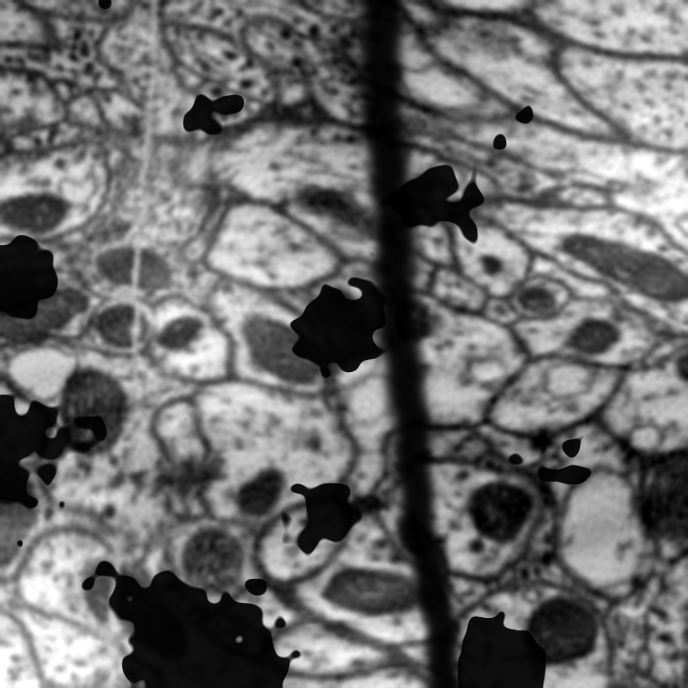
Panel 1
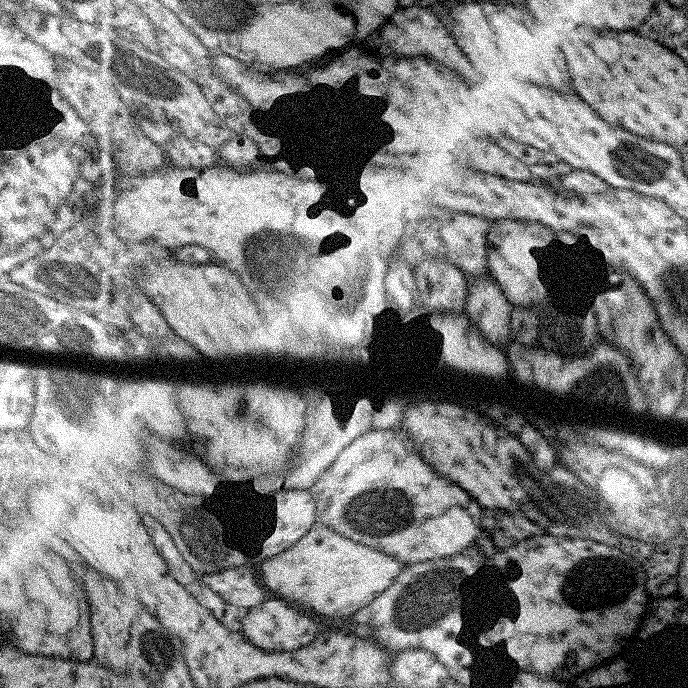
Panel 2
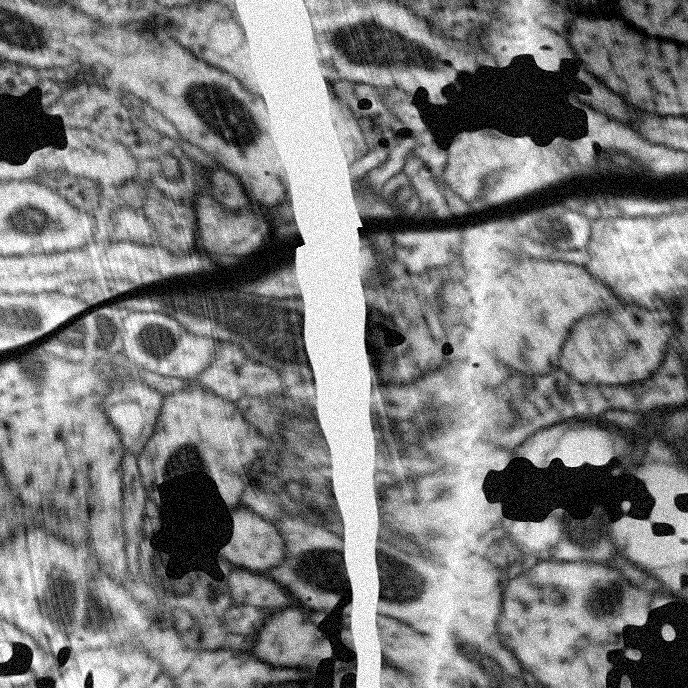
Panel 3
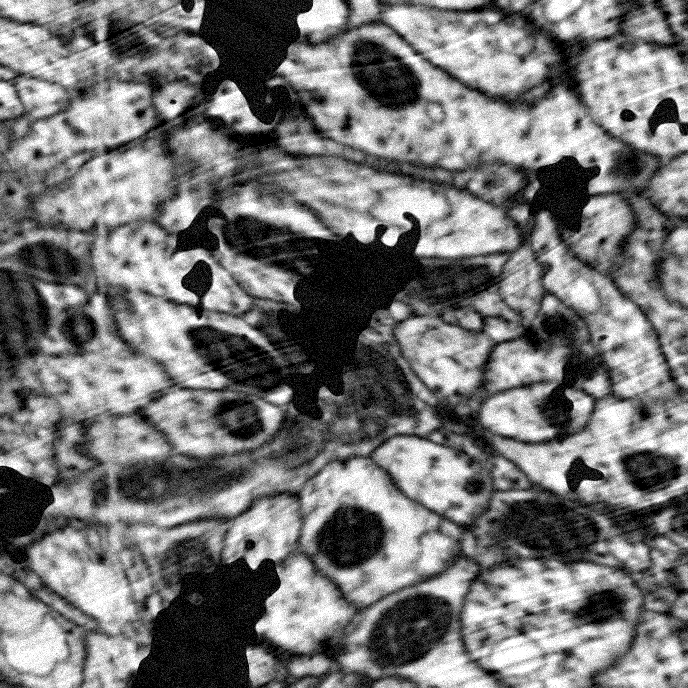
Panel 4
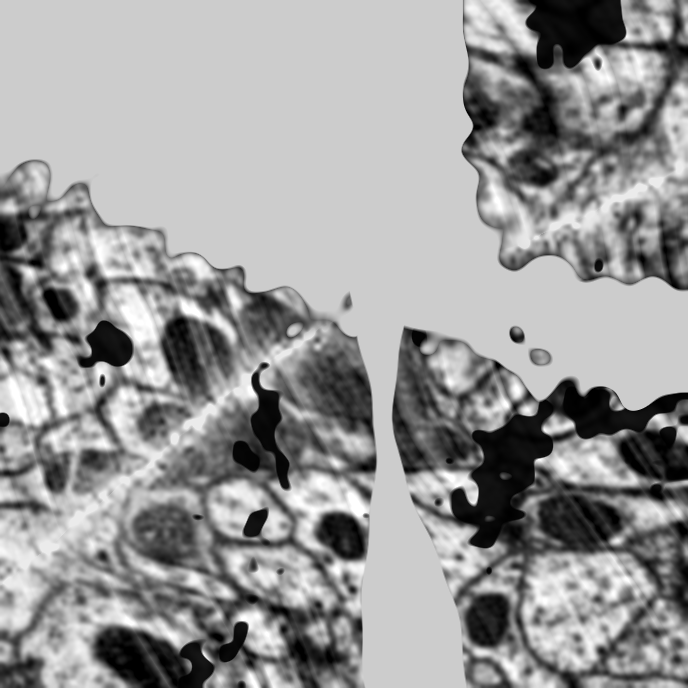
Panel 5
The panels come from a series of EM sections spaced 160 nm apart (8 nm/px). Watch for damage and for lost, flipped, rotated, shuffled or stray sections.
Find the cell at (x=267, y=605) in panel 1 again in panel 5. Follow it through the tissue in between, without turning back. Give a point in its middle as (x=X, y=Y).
(x=195, y=580)

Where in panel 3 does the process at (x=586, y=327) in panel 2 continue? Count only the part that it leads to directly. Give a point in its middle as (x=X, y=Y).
(x=563, y=229)

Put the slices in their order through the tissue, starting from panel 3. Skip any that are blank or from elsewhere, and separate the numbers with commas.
3, 1, 2, 4, 5

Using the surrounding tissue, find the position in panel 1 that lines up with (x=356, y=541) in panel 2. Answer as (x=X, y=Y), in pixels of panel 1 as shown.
(x=399, y=568)

